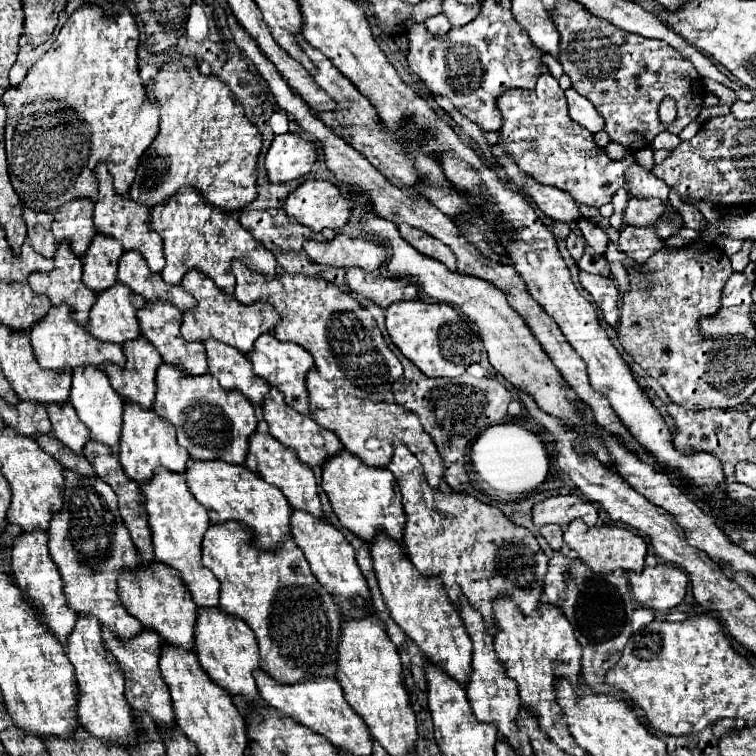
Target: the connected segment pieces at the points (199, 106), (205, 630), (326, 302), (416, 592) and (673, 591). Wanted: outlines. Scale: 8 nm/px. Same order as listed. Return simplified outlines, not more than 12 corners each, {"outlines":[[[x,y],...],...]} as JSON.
{"outlines":[[[192,57],[148,83],[160,129],[130,197],[256,199],[262,133]],[[198,609],[202,669],[256,703],[258,645],[238,617]],[[234,259],[234,297],[280,313],[278,341],[384,401],[400,377],[374,317],[326,279]],[[378,533],[374,573],[392,619],[430,663],[470,677],[472,641],[438,577]],[[666,563],[630,573],[636,601],[662,613],[676,607],[688,575]]]}

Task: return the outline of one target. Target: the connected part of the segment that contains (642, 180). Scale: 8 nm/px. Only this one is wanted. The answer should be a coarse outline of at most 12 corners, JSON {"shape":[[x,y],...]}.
{"shape":[[638,163],[626,169],[630,193],[668,203],[670,187]]}

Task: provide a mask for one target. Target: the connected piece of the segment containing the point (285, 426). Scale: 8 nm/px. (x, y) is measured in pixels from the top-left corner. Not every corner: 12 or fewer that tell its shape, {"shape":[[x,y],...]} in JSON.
{"shape":[[270,387],[262,411],[270,435],[310,467],[342,449],[336,433],[286,405]]}

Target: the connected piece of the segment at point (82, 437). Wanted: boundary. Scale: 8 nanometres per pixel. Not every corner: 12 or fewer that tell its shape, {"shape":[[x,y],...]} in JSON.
{"shape":[[72,403],[48,405],[52,435],[74,453],[90,439]]}

